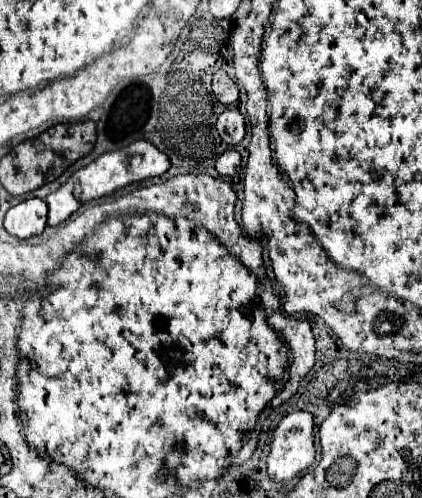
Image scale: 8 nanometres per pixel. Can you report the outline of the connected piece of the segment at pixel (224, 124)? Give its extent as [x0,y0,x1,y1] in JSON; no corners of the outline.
[216,110,246,146]

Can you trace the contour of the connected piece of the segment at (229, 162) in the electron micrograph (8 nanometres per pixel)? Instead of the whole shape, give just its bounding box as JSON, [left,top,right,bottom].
[216,150,240,178]

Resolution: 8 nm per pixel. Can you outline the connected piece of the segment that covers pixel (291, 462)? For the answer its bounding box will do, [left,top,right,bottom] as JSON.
[267,410,316,482]

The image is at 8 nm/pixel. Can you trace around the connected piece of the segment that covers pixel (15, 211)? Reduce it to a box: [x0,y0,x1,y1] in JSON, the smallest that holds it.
[4,198,46,238]

